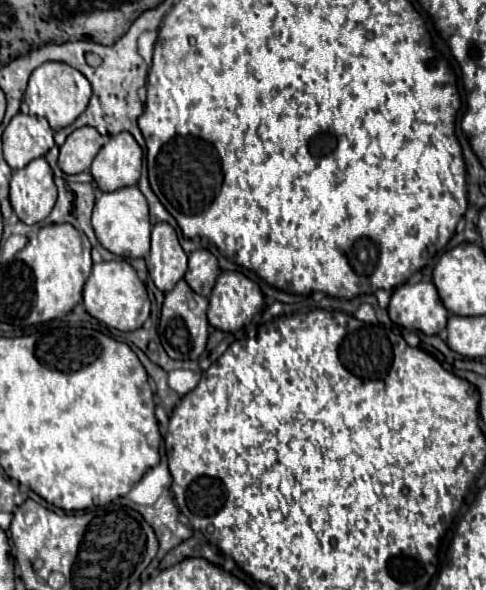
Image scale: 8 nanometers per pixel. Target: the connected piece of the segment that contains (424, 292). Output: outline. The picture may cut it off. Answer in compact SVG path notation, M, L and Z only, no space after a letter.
M404 283L392 291L388 315L396 325L424 335L438 335L446 327L448 311L434 283Z

